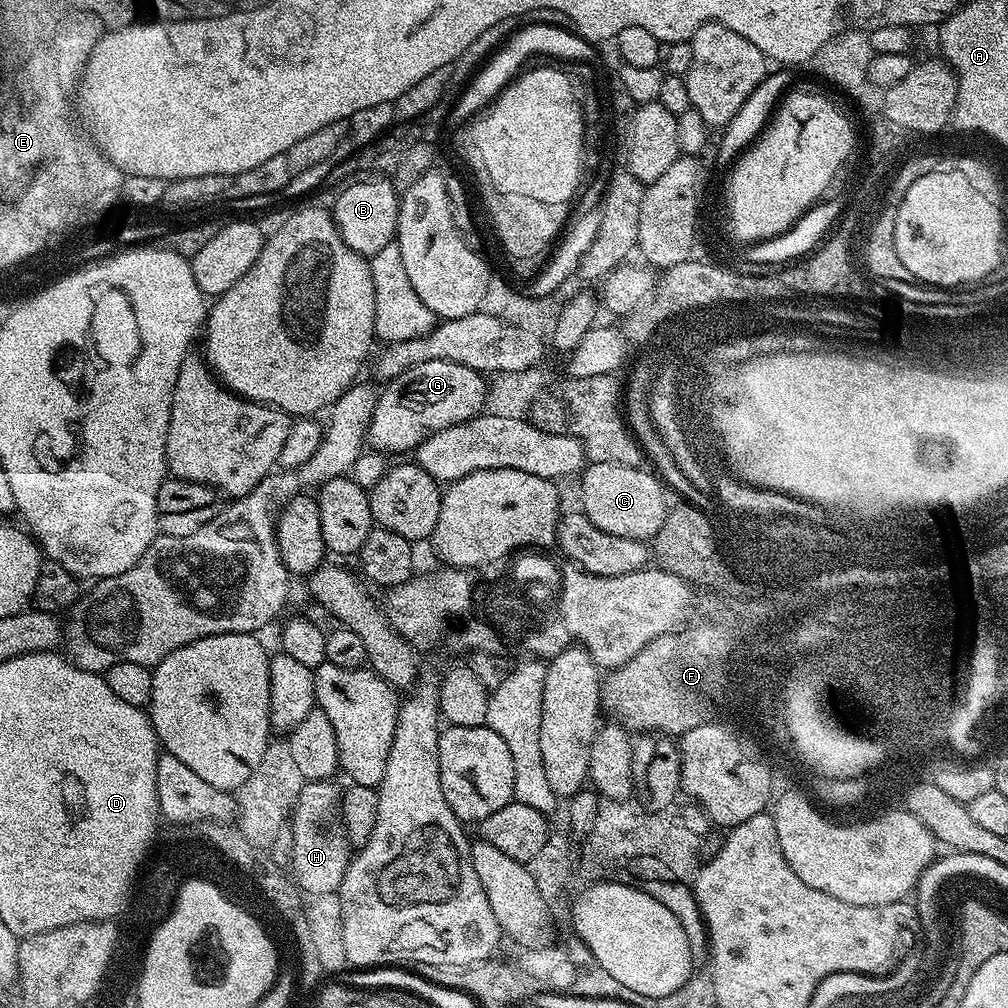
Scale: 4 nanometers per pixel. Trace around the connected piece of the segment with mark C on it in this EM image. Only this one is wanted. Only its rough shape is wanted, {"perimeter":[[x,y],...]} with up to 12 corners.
{"perimeter":[[589,463],[579,507],[606,534],[651,541],[670,509],[644,468]]}

